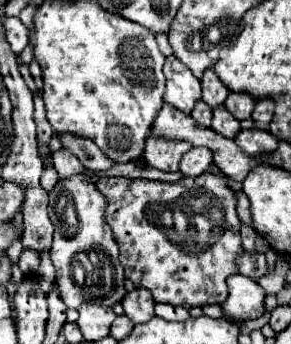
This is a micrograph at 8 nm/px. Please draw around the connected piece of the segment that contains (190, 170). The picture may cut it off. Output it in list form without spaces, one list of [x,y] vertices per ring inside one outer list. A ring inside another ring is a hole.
[[[191,147],[179,165],[179,171],[187,177],[197,177],[207,171],[213,163],[213,153],[207,147]]]

